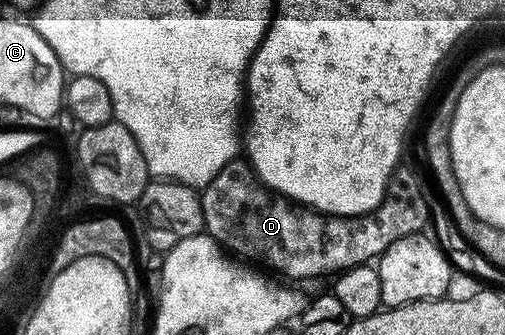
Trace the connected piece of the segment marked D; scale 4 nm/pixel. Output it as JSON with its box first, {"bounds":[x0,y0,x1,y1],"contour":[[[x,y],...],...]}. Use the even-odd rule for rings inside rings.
{"bounds":[202,160,427,278],"contour":[[[233,160],[225,168],[221,168],[217,176],[213,176],[208,186],[202,187],[203,224],[206,233],[232,255],[240,259],[252,258],[255,262],[264,262],[265,265],[280,270],[287,278],[315,278],[318,274],[329,274],[333,270],[349,272],[378,259],[397,240],[420,233],[424,229],[423,225],[427,222],[427,198],[423,195],[414,172],[403,169],[396,169],[392,174],[387,186],[387,197],[374,212],[354,216],[328,216],[309,208],[300,208],[288,199],[276,196],[256,178],[246,161]]]}

